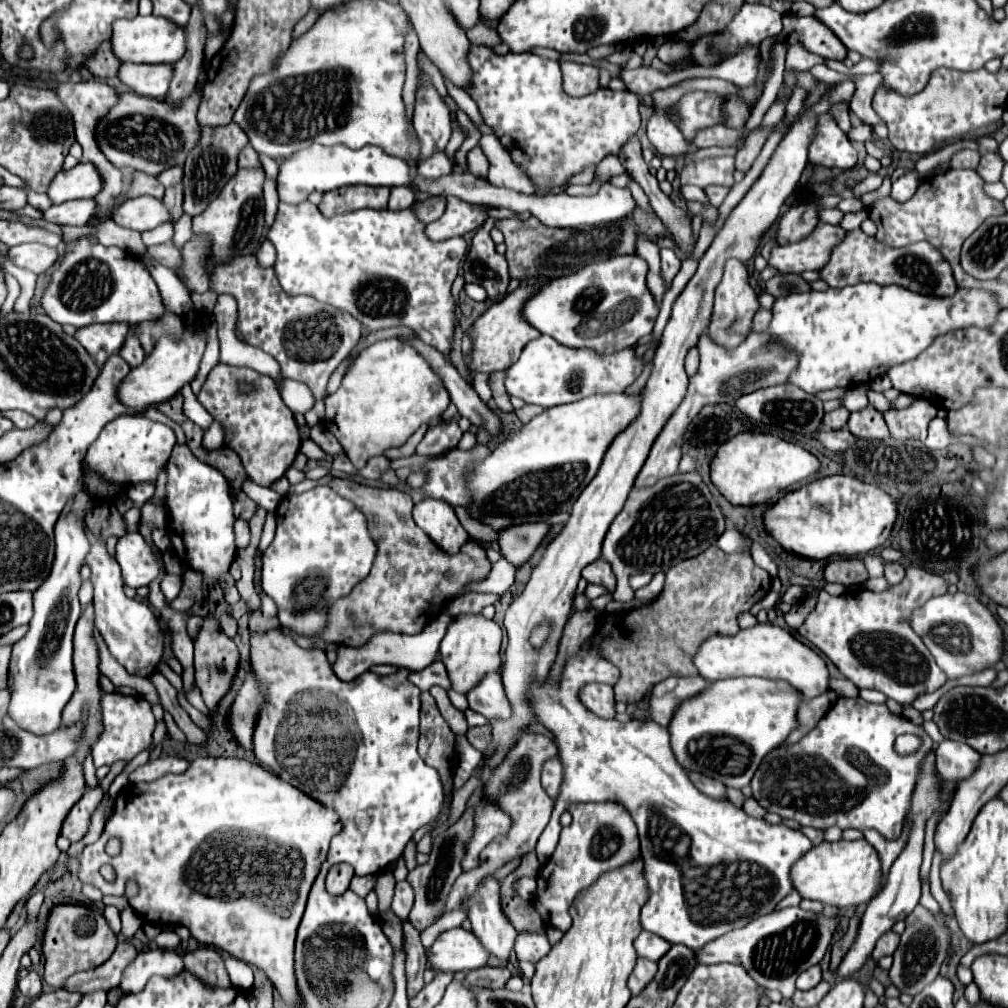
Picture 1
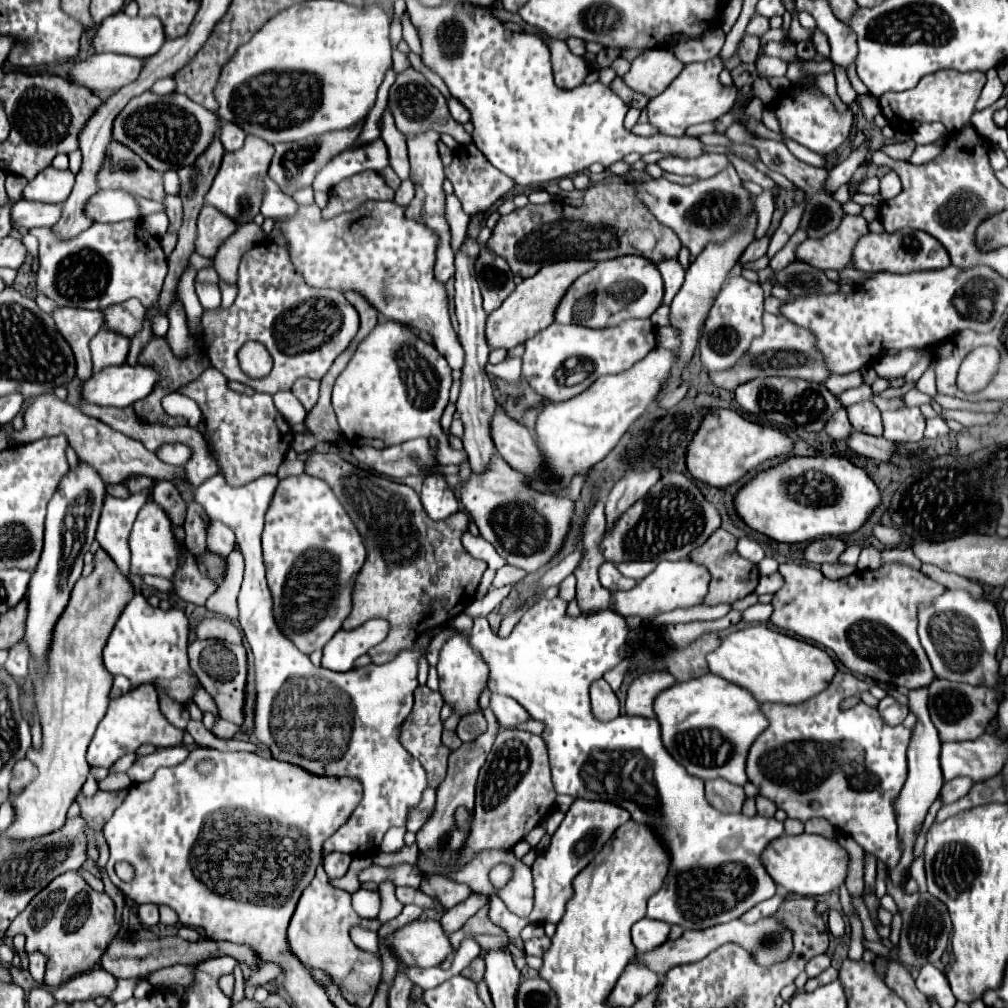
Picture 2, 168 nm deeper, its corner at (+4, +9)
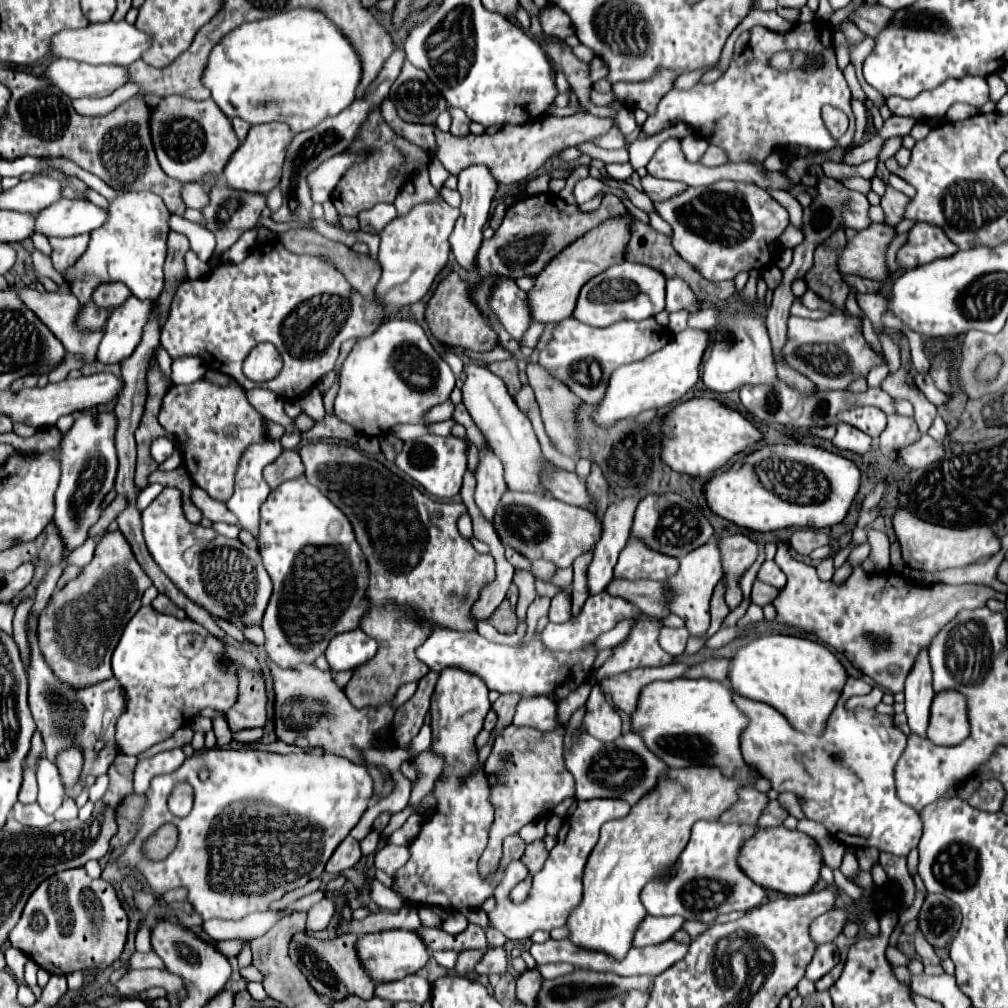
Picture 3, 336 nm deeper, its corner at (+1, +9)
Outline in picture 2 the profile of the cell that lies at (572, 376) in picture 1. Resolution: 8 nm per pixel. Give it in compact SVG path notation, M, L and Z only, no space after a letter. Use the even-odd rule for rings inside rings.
M625 320L613 328L603 328L603 330L593 330L579 324L553 324L525 342L527 350L523 354L521 374L527 378L527 382L535 392L539 392L541 396L553 402L563 402L585 392L599 376L617 374L631 368L635 362L639 362L645 354L649 354L655 348L657 344L655 338L657 334L651 320ZM567 358L589 358L593 362L593 372L575 386L559 384L555 372L557 368L563 366Z

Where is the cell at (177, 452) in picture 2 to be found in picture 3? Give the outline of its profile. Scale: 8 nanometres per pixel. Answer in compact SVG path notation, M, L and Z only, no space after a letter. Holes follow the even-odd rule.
M158 438L152 442L152 458L162 464L166 458L172 456L172 442L166 438Z

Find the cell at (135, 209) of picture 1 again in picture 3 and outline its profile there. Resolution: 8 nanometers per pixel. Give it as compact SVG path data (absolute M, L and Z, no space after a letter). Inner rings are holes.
M62 198L38 214L36 232L44 236L78 236L108 222L108 210L88 200Z

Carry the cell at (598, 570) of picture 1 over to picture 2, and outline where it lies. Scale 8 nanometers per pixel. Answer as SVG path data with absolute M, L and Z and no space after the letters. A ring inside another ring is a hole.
M605 562L605 564L599 568L599 580L601 580L601 584L603 584L607 590L611 590L611 592L615 592L615 590L631 590L631 588L637 584L637 580L625 578L625 576L615 568L613 562Z

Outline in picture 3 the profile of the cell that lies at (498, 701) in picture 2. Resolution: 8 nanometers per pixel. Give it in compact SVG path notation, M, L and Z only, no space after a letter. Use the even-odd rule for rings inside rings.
M522 698L516 706L514 726L530 726L540 732L554 730L556 724L556 704L548 698Z

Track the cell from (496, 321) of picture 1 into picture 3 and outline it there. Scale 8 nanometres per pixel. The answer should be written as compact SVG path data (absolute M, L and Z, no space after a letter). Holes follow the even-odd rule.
M610 218L604 224L590 230L584 238L576 240L568 250L560 252L552 262L548 262L548 268L544 268L538 276L534 276L534 288L528 292L528 306L532 312L532 322L542 324L556 324L568 316L572 316L576 298L580 288L606 270L612 264L618 264L624 260L624 248L630 238L630 220L628 218Z

